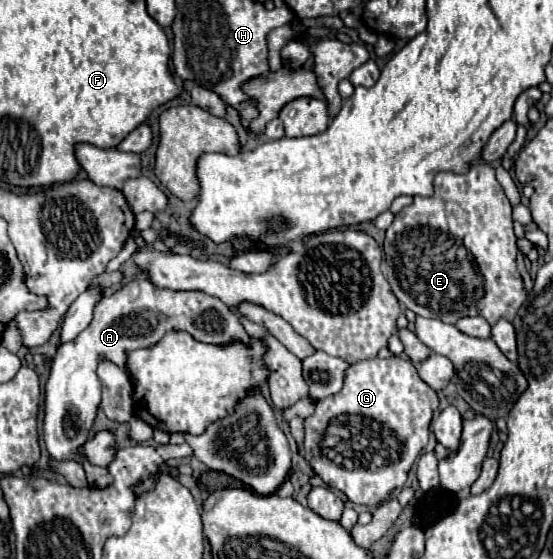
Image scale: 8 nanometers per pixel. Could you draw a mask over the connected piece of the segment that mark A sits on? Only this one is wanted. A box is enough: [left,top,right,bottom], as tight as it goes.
[43,278,249,488]

